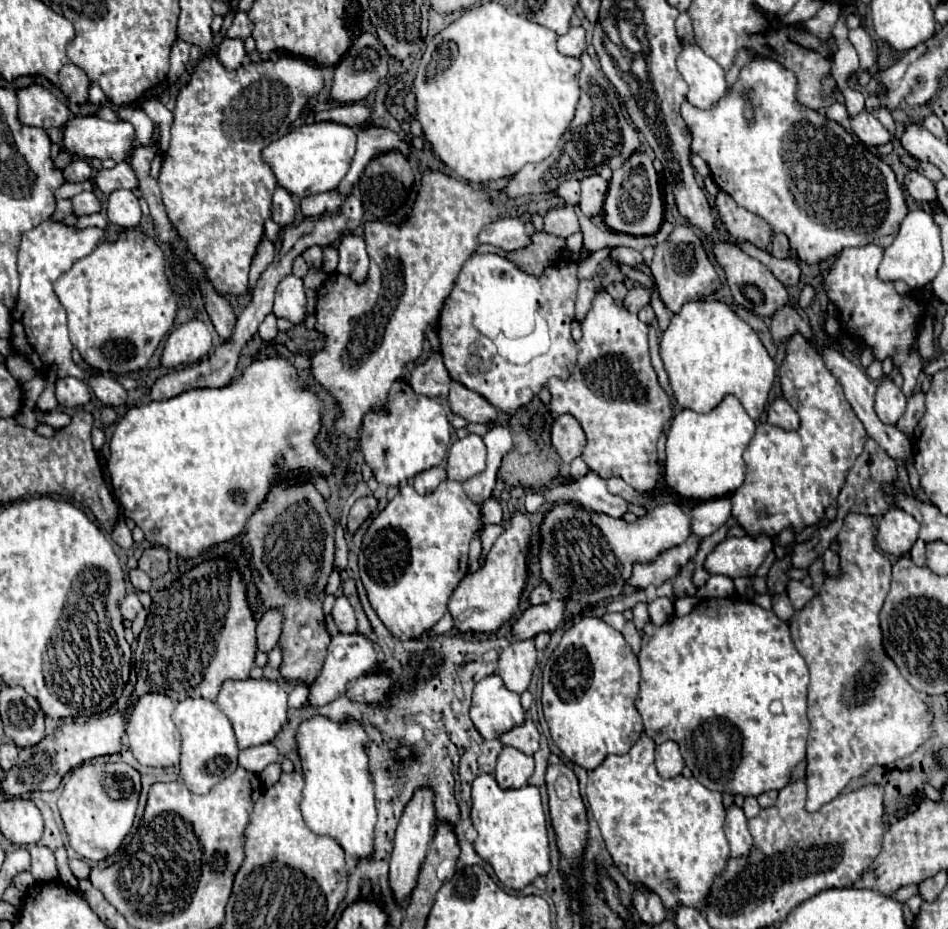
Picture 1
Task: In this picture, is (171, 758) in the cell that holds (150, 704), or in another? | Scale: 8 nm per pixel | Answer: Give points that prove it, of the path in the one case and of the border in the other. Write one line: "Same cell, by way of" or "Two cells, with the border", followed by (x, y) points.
Same cell, by way of (158, 731)

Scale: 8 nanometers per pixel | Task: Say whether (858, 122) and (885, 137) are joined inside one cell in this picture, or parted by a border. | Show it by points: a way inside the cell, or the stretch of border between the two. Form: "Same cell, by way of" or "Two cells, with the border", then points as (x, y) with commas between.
Same cell, by way of (868, 136)

